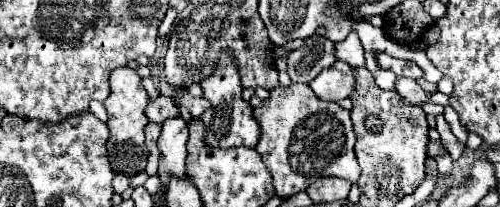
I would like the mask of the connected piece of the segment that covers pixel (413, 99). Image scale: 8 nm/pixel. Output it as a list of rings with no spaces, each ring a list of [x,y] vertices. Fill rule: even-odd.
[[[405,76],[397,78],[395,90],[397,90],[407,102],[411,102],[411,104],[421,104],[421,102],[427,102],[427,100],[429,100],[427,94],[423,92],[423,88],[421,88],[413,78],[405,78]]]

